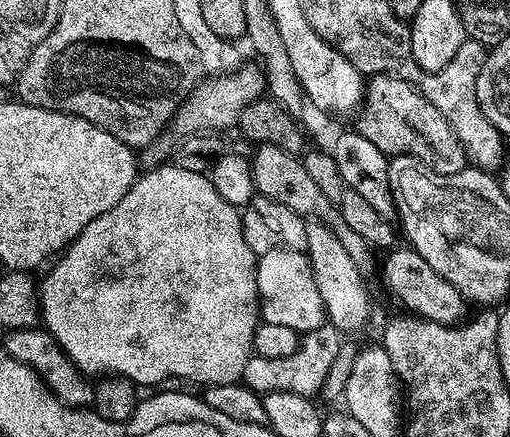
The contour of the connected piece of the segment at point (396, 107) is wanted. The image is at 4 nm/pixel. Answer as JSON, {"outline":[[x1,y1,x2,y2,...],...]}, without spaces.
{"outline":[[391,74,373,75,365,87,365,100,357,120,357,133,377,145,388,157,414,156,442,175,467,169,467,154,445,117,416,87,402,78]]}

